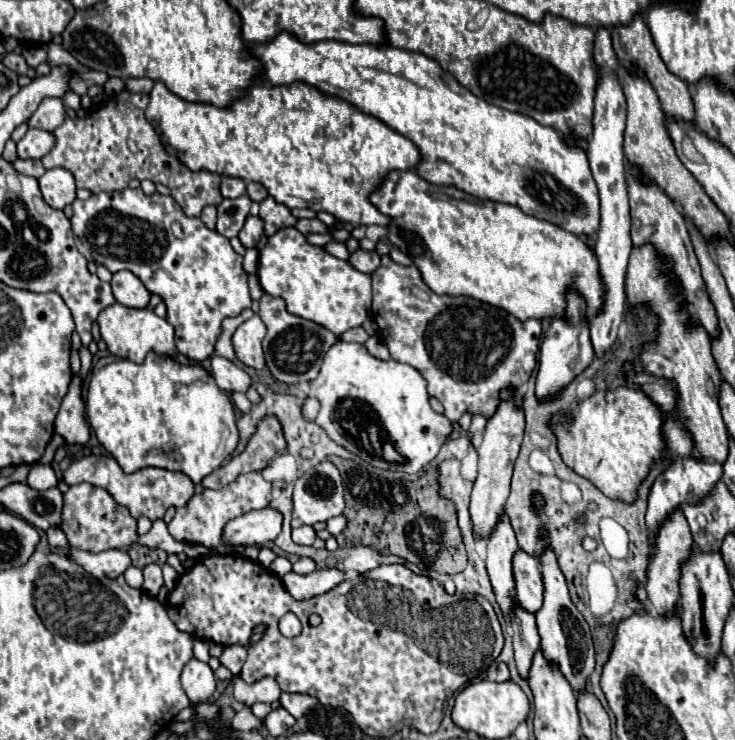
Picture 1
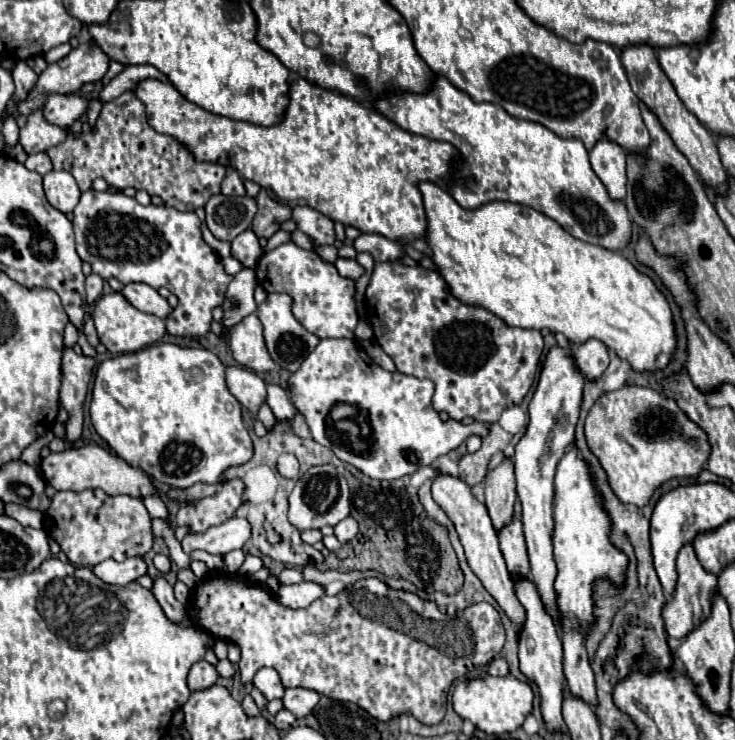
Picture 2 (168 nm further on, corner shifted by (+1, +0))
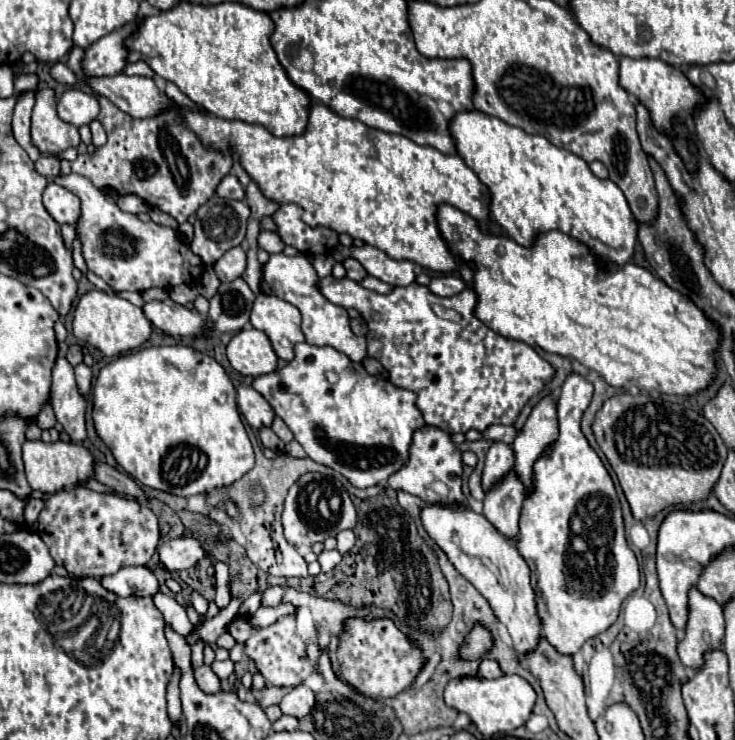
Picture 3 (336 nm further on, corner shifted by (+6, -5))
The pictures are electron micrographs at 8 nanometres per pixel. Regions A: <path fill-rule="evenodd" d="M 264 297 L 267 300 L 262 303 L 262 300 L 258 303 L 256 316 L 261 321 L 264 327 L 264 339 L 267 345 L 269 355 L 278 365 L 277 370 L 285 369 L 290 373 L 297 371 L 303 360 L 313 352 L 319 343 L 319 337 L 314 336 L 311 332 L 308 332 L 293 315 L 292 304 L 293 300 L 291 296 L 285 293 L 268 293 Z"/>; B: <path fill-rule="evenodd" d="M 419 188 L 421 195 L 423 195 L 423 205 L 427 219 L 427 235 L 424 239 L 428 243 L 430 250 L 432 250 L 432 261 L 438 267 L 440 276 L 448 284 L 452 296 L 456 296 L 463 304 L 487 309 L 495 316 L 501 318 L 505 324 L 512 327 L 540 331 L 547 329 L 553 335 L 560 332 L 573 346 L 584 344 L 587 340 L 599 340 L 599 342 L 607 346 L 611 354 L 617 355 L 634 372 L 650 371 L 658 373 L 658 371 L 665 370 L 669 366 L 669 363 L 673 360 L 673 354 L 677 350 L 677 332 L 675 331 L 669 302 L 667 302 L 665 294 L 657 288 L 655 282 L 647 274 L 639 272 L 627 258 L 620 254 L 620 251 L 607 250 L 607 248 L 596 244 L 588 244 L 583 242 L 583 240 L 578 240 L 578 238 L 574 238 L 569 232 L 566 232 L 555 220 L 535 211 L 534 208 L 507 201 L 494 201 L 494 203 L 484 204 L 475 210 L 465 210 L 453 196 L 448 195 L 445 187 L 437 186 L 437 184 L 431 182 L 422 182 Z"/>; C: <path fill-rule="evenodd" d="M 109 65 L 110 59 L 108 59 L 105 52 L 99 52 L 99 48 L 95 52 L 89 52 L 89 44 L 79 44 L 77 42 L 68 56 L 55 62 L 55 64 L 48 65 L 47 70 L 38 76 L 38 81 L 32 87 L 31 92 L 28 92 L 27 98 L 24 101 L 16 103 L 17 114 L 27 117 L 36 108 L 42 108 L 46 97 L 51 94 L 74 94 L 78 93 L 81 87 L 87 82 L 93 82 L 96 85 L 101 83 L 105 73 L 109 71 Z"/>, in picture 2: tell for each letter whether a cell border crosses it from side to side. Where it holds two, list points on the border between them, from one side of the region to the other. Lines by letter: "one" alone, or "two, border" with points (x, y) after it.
A: one
B: one
C: one

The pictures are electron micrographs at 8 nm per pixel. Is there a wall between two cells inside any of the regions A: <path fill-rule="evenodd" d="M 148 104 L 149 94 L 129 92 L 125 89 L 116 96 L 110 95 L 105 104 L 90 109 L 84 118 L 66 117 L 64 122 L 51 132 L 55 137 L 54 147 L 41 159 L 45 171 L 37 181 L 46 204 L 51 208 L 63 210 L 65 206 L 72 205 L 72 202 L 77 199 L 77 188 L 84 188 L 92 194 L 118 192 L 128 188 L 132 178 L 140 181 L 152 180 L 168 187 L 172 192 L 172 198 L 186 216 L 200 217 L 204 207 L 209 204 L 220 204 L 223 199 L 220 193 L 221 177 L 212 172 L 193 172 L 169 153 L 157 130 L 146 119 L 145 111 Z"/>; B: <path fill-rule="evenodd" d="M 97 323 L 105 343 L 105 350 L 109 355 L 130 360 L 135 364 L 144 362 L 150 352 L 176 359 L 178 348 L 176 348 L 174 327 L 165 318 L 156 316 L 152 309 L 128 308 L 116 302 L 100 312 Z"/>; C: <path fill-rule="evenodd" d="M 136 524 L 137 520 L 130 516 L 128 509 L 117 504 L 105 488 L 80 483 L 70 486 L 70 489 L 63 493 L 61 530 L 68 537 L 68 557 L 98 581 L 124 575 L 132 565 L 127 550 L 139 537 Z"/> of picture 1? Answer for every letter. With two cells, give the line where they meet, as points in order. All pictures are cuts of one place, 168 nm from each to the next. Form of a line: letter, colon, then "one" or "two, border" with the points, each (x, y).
A: two, border (45, 169), (57, 166), (65, 167), (73, 175), (76, 188)
B: one
C: two, border (70, 547), (79, 547), (94, 552), (112, 547), (124, 548), (126, 550)

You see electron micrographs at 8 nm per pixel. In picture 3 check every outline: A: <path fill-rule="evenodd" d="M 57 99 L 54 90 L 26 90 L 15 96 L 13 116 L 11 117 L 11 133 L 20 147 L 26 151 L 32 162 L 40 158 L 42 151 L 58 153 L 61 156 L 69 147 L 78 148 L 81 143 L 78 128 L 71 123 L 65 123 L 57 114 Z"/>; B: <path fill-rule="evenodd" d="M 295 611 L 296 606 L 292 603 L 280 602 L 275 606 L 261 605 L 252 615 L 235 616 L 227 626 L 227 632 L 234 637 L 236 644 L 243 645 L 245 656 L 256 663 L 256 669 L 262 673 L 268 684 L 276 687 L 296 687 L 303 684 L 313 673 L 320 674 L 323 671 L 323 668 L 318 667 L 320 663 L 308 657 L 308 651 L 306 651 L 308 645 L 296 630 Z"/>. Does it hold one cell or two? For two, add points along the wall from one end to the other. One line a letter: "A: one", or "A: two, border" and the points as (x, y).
A: two, border (35, 92), (29, 133), (30, 142), (41, 151)
B: two, border (293, 614), (284, 615), (266, 626), (256, 625), (248, 617)

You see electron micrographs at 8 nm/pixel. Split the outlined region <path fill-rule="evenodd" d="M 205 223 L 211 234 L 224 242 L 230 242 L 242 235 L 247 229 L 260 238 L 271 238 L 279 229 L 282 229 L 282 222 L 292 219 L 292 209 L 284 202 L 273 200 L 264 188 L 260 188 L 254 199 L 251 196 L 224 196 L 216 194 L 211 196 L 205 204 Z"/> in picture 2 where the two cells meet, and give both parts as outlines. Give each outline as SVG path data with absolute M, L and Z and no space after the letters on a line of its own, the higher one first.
M260 188L255 198L257 212L252 220L252 232L260 238L271 238L279 229L282 222L292 219L292 209L284 202L273 200L264 188Z
M211 196L205 204L205 223L211 234L224 242L230 242L251 229L257 212L257 203L251 196Z

